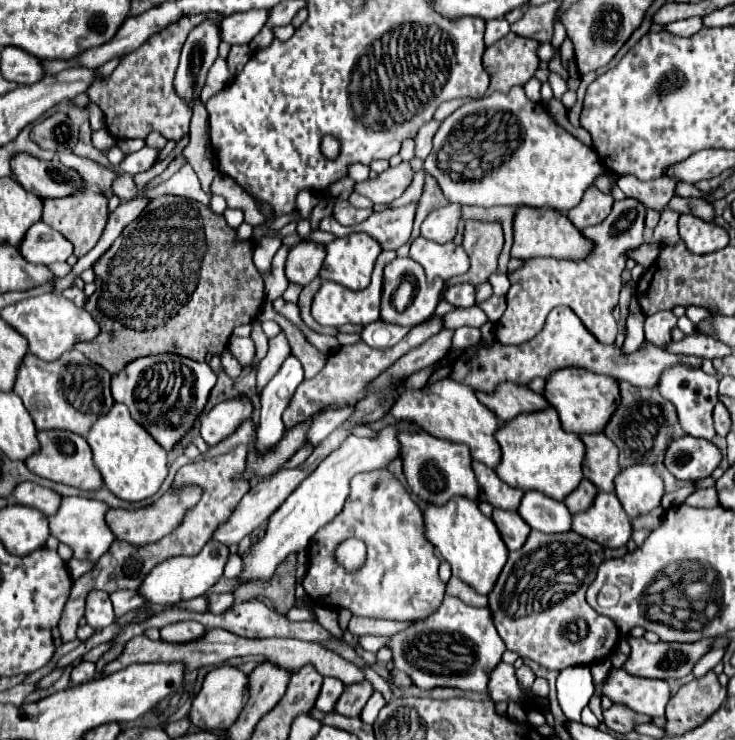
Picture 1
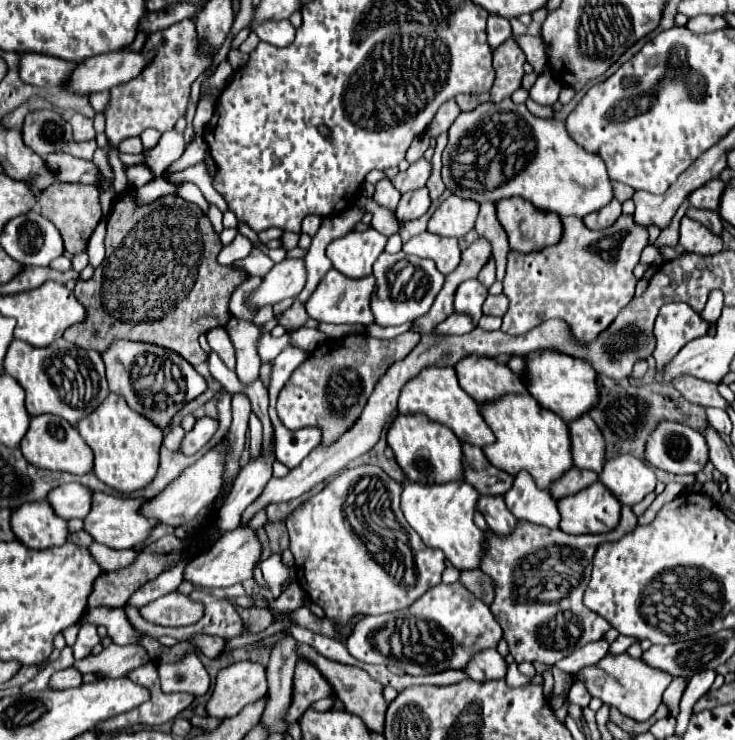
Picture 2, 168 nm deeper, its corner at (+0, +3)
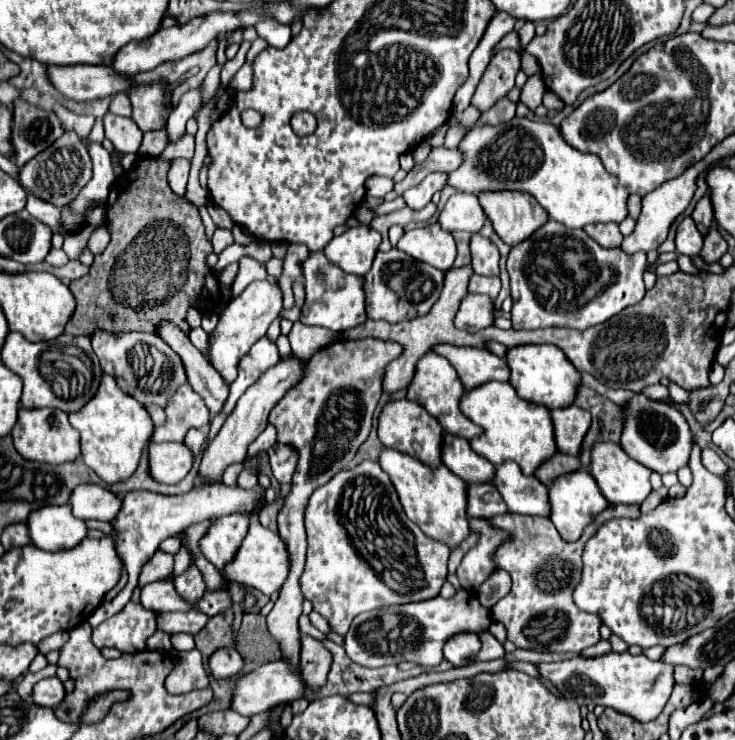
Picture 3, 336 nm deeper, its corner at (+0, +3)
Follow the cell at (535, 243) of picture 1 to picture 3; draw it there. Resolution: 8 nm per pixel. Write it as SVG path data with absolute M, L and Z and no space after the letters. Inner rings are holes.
M487 191L479 193L479 199L493 229L511 247L529 239L549 221L547 211L531 195L519 191Z

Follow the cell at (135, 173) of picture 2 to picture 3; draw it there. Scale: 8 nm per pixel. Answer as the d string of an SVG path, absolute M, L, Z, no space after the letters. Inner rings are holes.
M173 159L171 167L169 167L169 185L177 195L185 193L185 185L187 185L187 177L189 177L189 159Z

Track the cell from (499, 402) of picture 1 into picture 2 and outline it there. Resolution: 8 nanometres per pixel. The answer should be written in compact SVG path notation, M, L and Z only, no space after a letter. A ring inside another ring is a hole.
M467 355L455 365L459 385L477 403L493 401L505 393L525 393L525 383L507 365L479 355Z

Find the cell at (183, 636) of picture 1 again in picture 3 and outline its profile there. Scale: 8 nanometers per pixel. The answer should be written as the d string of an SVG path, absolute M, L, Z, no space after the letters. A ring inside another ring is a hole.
M223 647L209 657L209 667L215 679L225 679L231 675L239 675L239 671L243 669L243 659L235 647Z

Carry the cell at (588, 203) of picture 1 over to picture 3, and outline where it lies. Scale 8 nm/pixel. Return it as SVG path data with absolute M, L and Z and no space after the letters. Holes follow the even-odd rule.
M593 223L583 229L589 237L593 237L603 247L617 247L623 241L623 235L621 235L617 223Z

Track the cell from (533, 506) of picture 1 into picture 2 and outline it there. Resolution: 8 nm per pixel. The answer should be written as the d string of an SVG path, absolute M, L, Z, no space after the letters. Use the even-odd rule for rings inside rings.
M527 471L515 475L513 487L503 495L507 509L517 517L545 527L559 525L557 503L547 489L539 489Z

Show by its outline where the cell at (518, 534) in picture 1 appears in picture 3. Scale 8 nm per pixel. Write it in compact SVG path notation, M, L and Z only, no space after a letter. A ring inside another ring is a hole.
M475 483L467 489L467 515L477 519L491 519L495 515L507 513L507 505L503 503L495 485Z

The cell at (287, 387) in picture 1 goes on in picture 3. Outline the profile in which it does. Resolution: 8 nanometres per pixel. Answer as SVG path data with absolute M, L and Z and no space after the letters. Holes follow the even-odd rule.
M227 515L217 519L207 533L199 539L201 553L217 567L223 569L227 561L233 559L235 551L239 549L245 533L247 533L249 517L247 515Z

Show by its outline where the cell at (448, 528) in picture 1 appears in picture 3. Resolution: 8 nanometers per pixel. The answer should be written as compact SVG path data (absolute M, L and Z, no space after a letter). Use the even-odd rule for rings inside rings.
M383 449L379 455L379 465L391 477L407 517L415 525L419 525L419 529L427 537L445 543L447 547L451 547L451 551L457 549L469 537L469 517L465 511L467 483L463 479L447 471L447 467L439 467L437 471L431 471L427 465L395 449Z

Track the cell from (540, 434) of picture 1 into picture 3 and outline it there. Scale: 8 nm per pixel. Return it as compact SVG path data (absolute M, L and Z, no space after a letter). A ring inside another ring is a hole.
M487 383L483 387L477 387L475 391L467 391L461 401L461 411L473 423L477 423L479 427L485 429L485 433L481 437L471 439L471 447L475 453L489 459L495 467L505 461L515 461L525 475L535 475L535 467L539 467L539 463L543 463L543 459L547 459L547 455L551 455L551 451L557 451L555 433L553 433L551 417L549 417L551 413L545 407L539 407L539 405L533 405L533 403L521 399L509 383Z

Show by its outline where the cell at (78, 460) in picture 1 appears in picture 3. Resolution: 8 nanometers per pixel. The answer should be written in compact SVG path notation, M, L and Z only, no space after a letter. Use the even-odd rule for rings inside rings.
M21 409L11 437L19 455L39 463L69 463L81 455L79 433L71 427L67 413L59 409Z

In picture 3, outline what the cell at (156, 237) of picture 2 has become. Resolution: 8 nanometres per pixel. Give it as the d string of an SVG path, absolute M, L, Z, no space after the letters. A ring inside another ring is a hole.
M143 157L137 167L125 171L113 181L107 197L107 229L111 241L107 249L95 257L89 273L77 281L71 281L71 293L77 299L77 309L69 323L65 325L67 335L93 335L97 329L111 333L123 331L149 331L155 333L155 323L175 323L183 327L189 335L191 327L187 323L187 311L199 309L201 313L211 313L221 303L221 287L213 269L207 265L207 255L213 253L211 241L205 237L205 227L195 205L179 197L167 185L169 163L161 159Z

